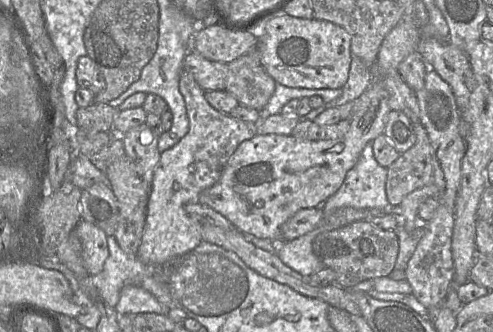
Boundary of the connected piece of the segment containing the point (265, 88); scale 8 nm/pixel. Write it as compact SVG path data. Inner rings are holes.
M257 47L255 52L249 52L228 63L228 72L226 78L225 90L232 94L240 105L262 111L267 105L276 88L276 81L265 71L257 56Z

